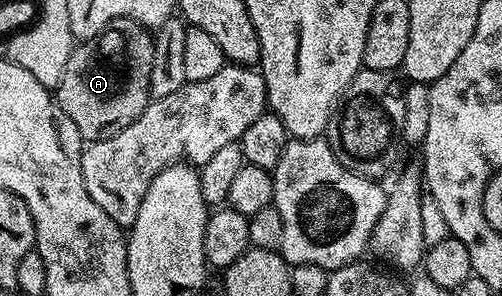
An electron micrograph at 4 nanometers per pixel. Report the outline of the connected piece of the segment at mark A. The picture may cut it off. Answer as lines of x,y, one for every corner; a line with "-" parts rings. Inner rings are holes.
131,17
112,22
95,37
75,44
56,90
58,106
87,141
108,139
138,118
150,104
154,33

